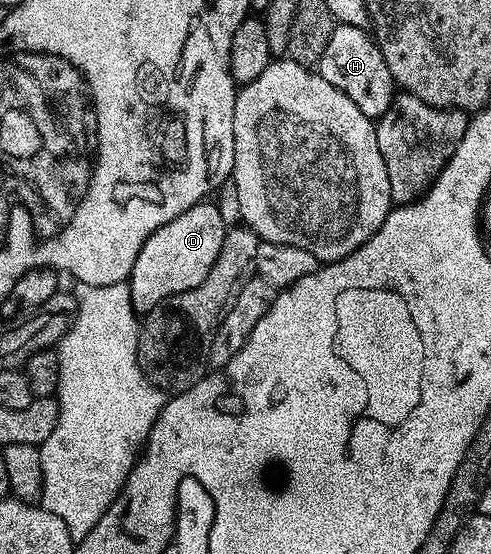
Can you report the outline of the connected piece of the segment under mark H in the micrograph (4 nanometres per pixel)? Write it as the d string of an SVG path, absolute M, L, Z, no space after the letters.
M337 24L330 36L330 44L326 44L326 52L322 52L320 57L318 72L334 84L334 88L350 96L367 118L379 120L386 108L390 108L394 97L392 73L376 45L375 37L365 27Z

